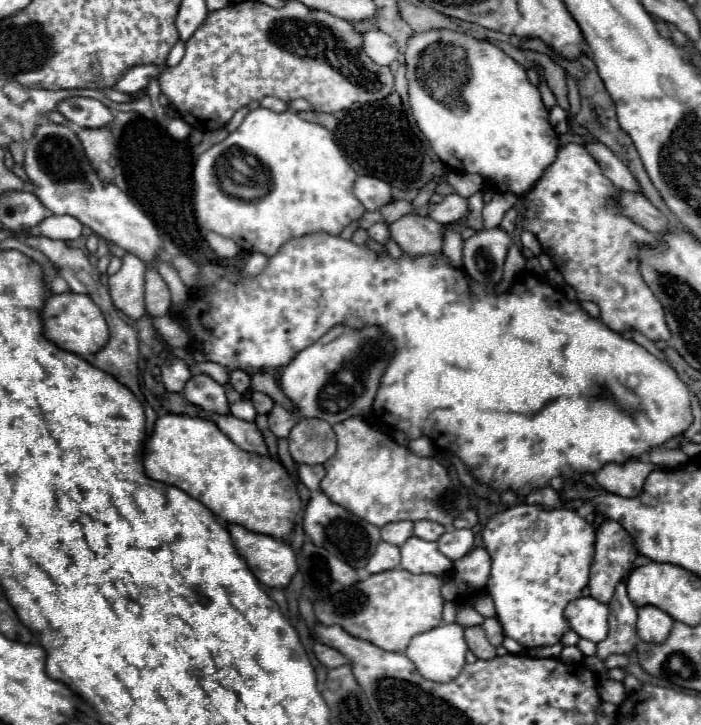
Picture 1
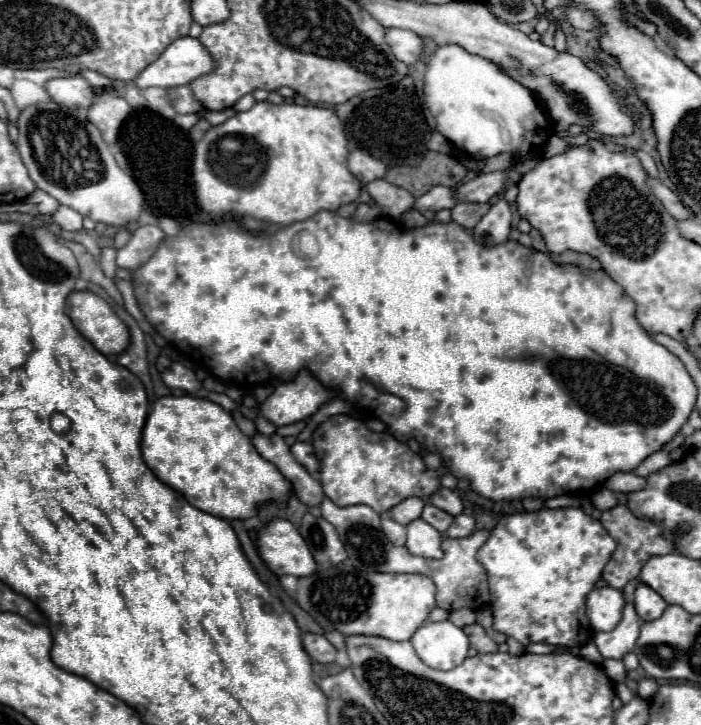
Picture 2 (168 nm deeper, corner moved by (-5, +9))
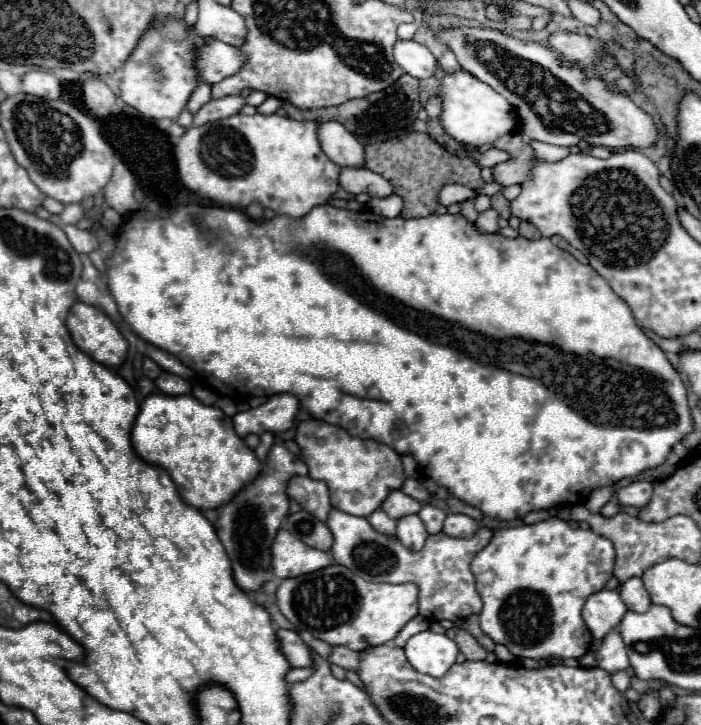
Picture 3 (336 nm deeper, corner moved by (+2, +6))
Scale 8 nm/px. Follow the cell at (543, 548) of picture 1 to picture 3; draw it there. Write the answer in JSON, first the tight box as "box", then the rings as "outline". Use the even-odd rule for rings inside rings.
{"box":[471,518,615,660],"outline":[[[561,518],[497,530],[495,538],[491,538],[491,542],[477,552],[471,562],[471,570],[477,580],[477,592],[483,600],[483,610],[479,614],[481,630],[495,644],[503,644],[517,658],[579,660],[585,652],[589,652],[593,642],[591,632],[581,618],[581,608],[591,594],[605,588],[607,580],[613,576],[613,564],[615,550],[607,538],[595,534],[593,530],[571,528]]]}

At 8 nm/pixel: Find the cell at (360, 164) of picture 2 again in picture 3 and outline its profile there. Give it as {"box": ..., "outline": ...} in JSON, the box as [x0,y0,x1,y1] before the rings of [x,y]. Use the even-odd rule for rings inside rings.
{"box":[317,122,365,168],"outline":[[[317,122],[317,138],[321,150],[337,166],[361,168],[365,160],[363,146],[341,122]]]}

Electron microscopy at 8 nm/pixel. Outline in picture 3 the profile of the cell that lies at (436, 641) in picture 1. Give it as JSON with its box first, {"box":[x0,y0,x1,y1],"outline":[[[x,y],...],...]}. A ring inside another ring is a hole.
{"box":[405,630,457,678],"outline":[[[431,630],[411,636],[405,644],[405,656],[411,666],[435,678],[443,676],[455,664],[457,654],[457,644],[451,638]]]}

